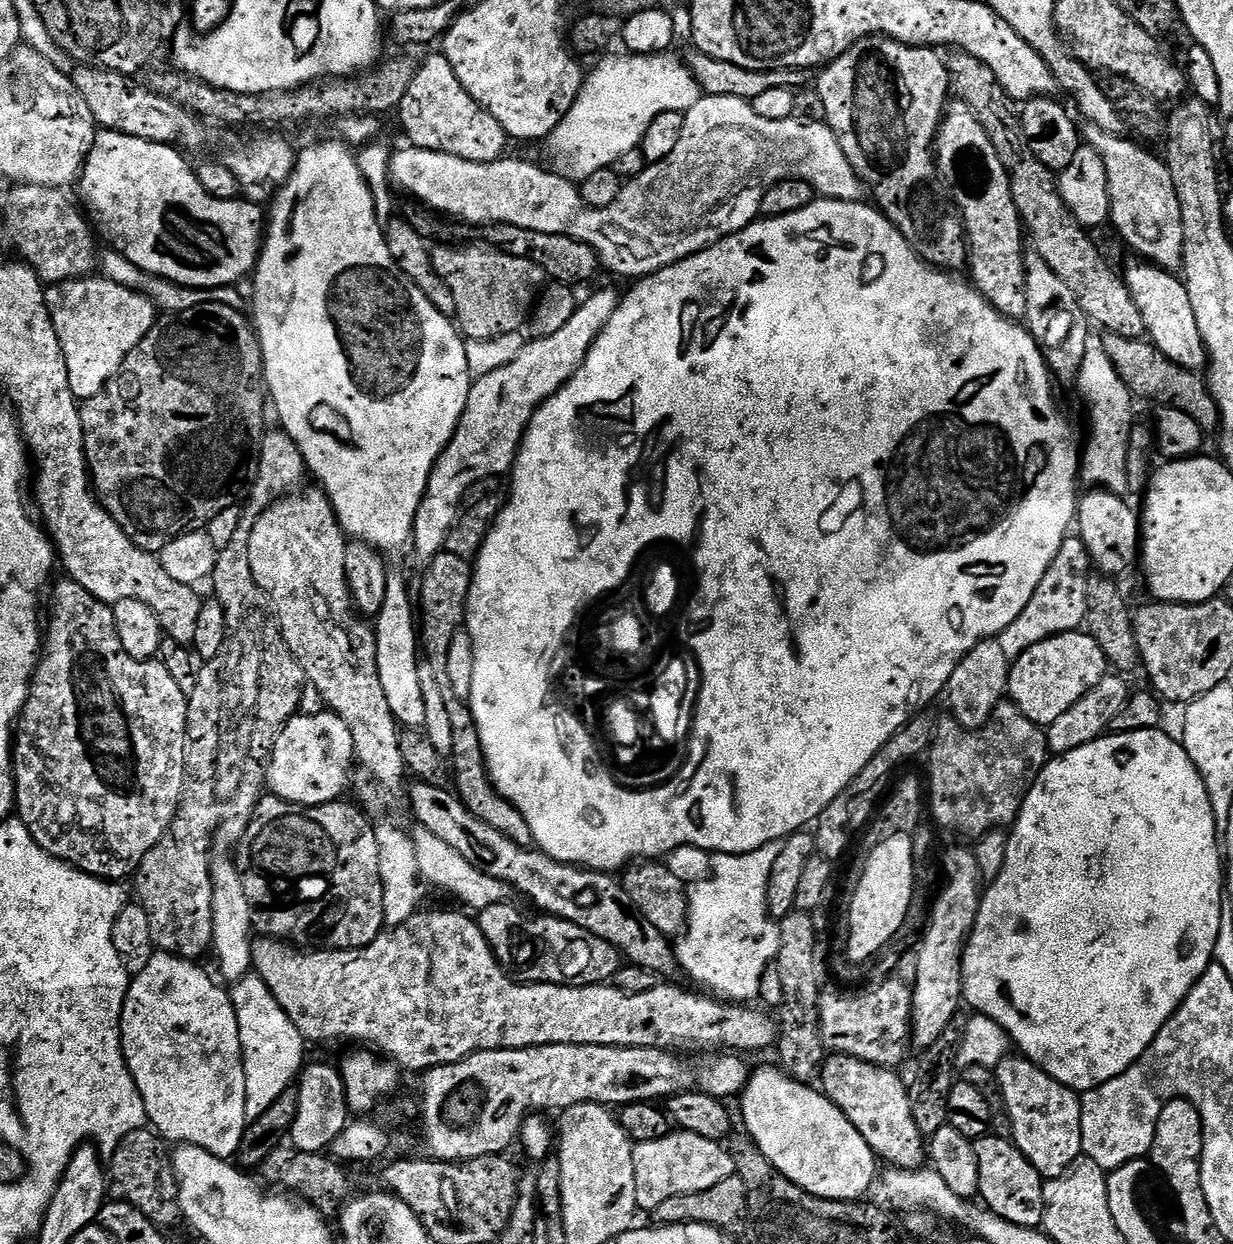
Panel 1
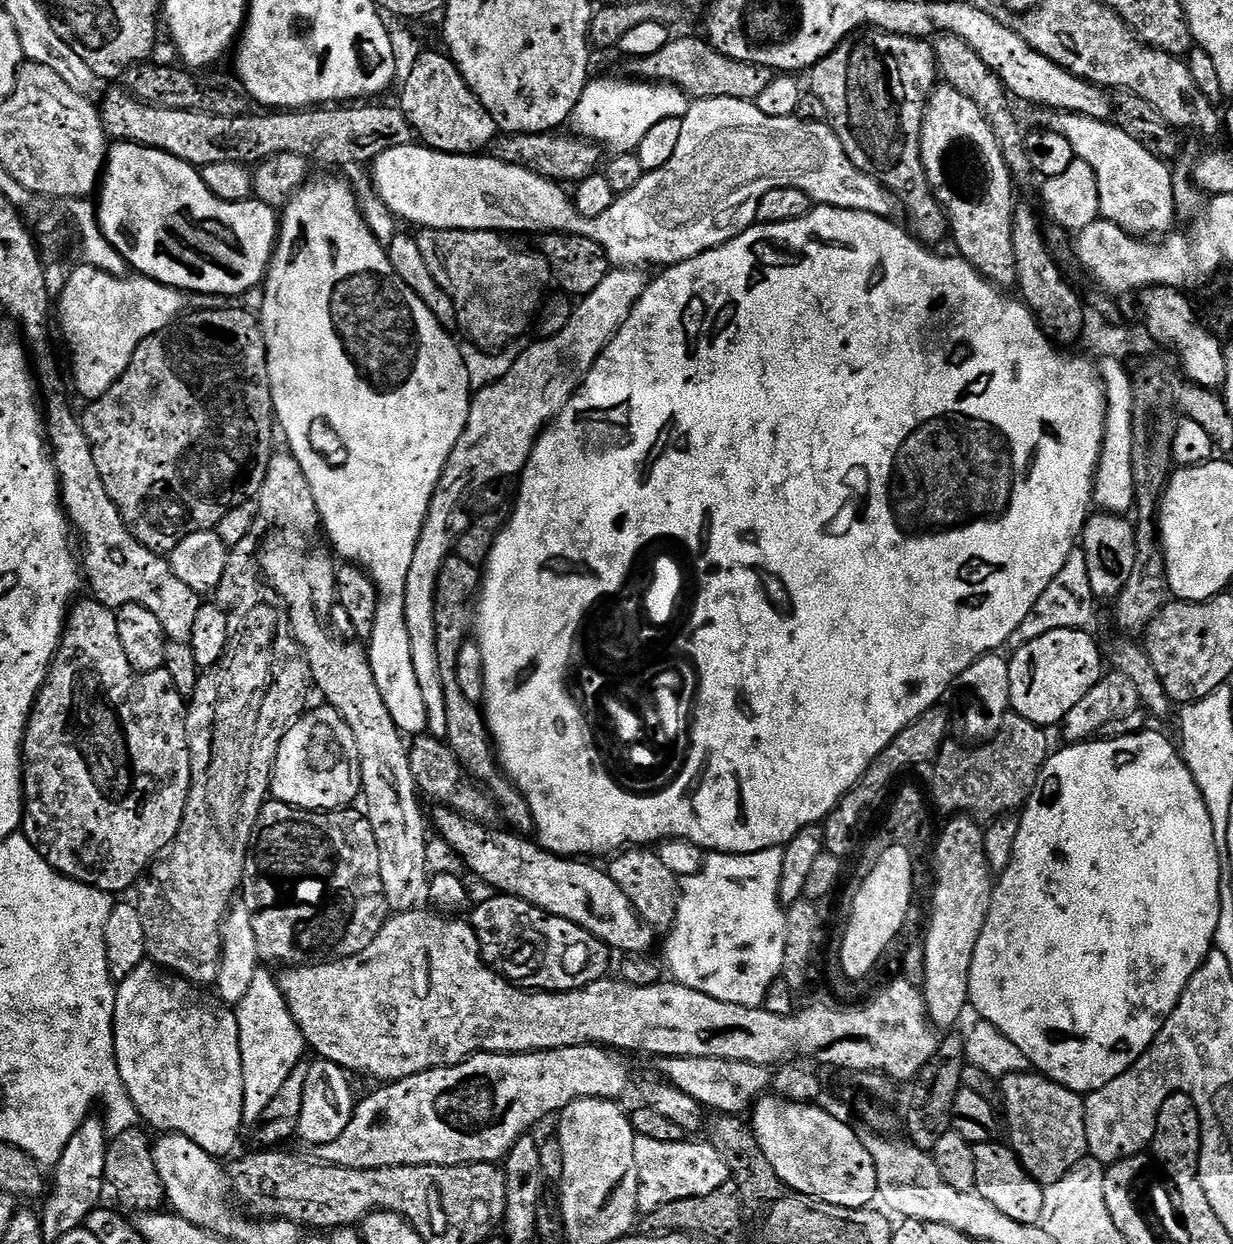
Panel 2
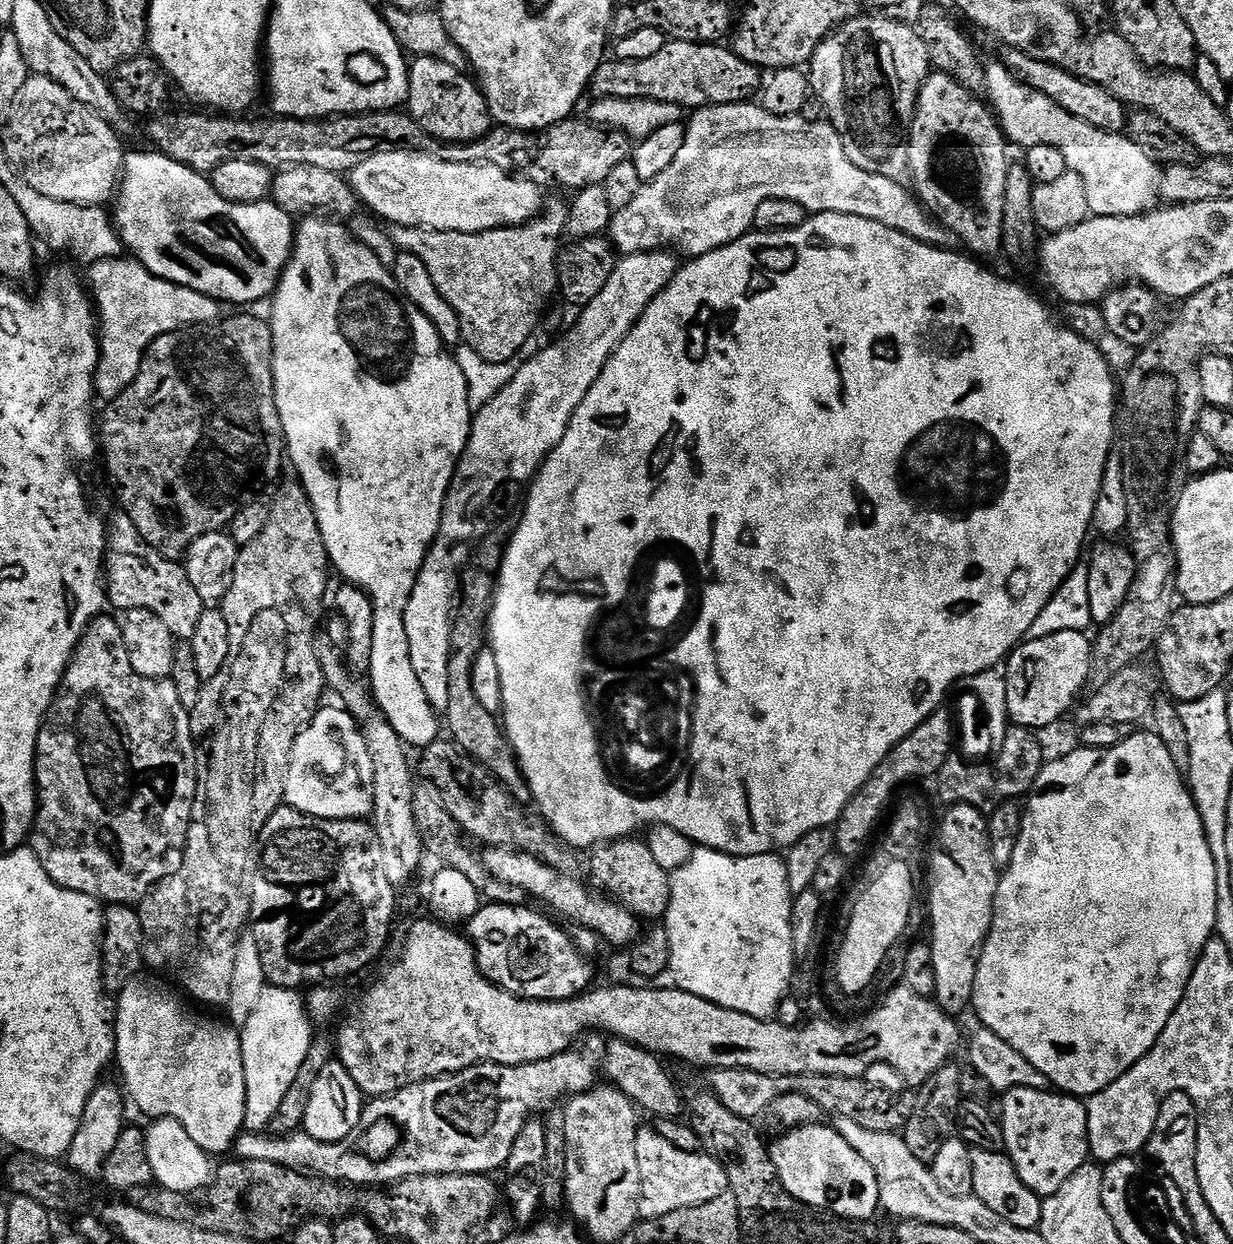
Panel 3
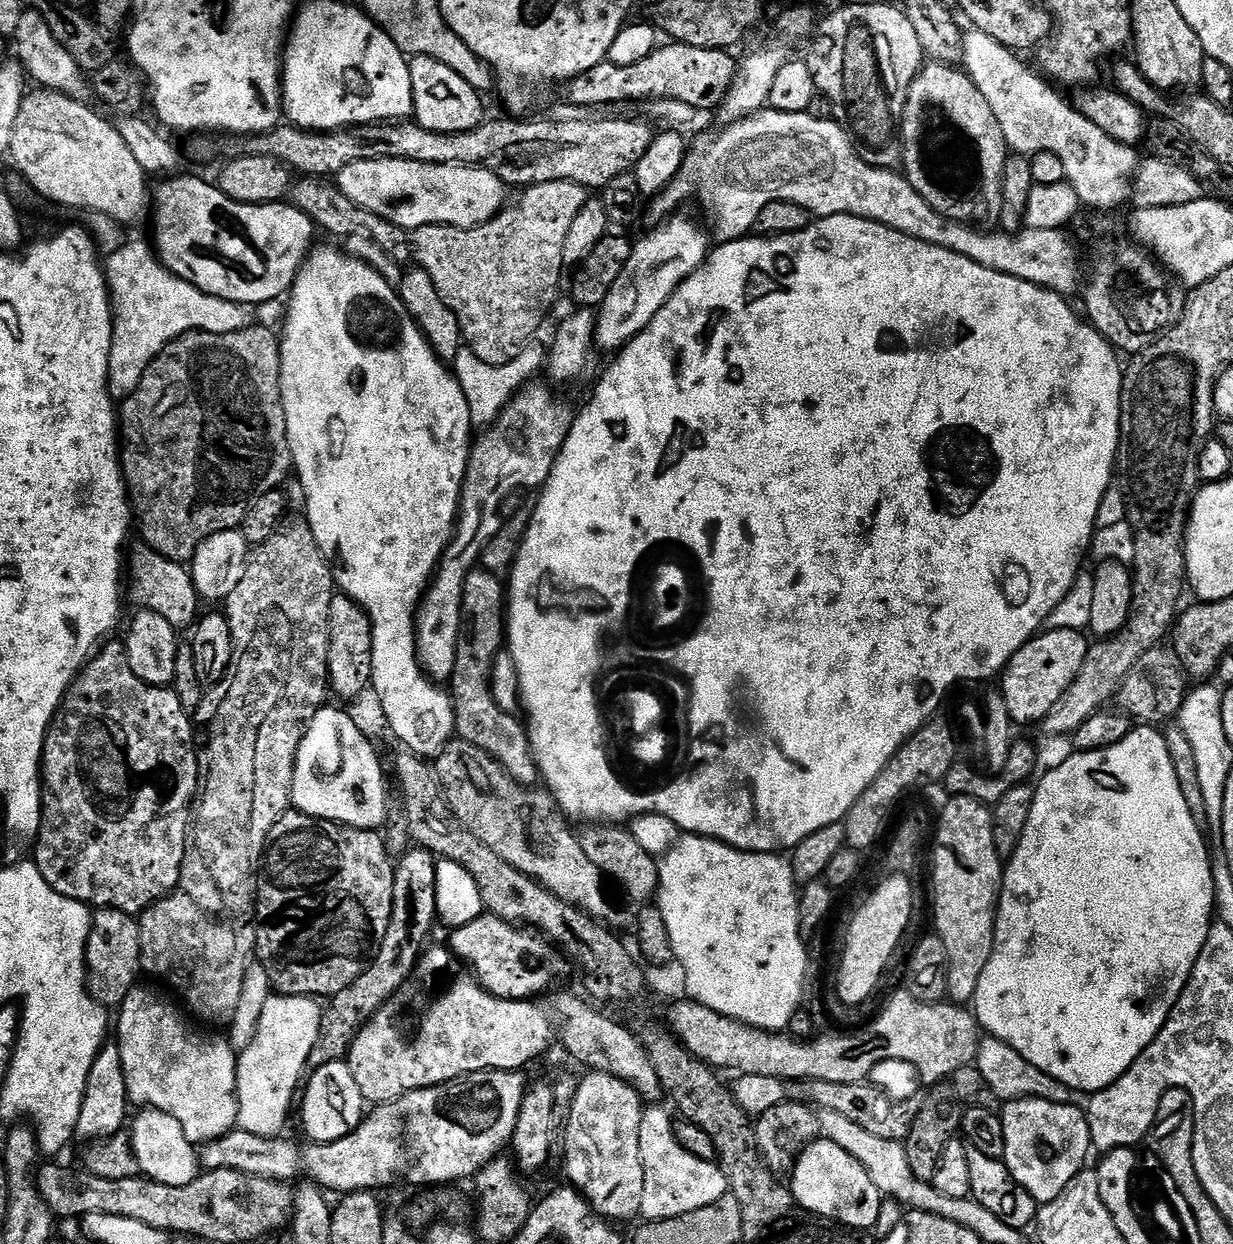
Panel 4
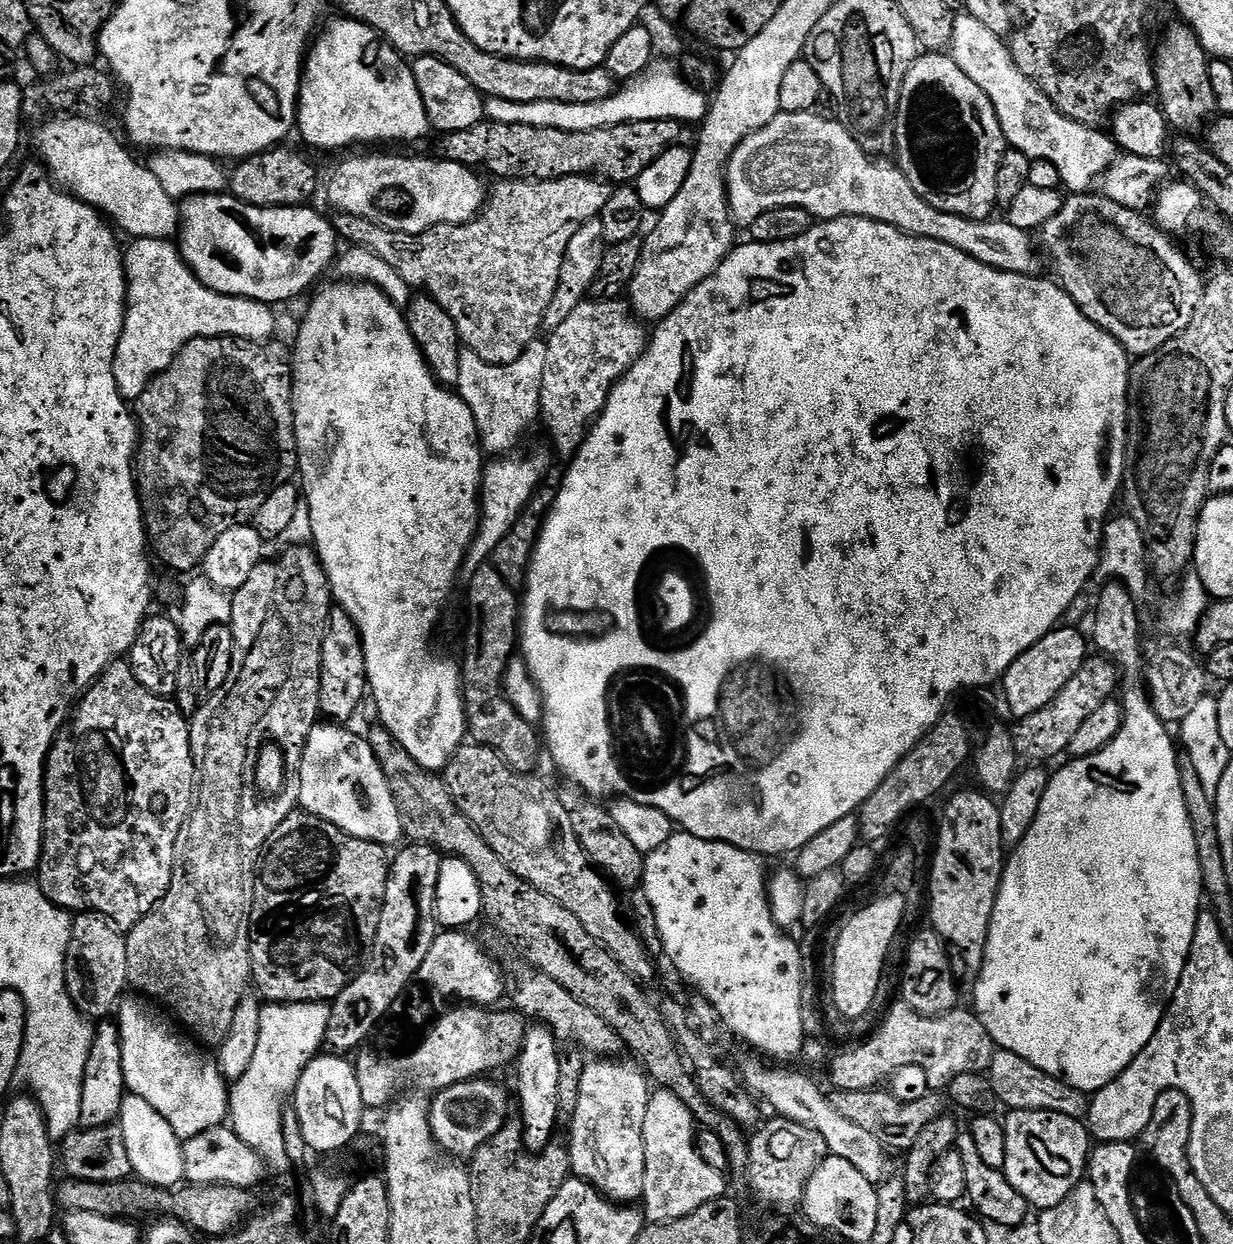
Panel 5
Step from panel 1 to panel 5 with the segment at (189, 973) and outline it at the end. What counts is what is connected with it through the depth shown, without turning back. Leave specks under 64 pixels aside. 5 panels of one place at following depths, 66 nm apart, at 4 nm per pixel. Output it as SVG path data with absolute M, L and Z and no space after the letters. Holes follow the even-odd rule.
M136 994L125 995L118 1005L118 1023L125 1089L150 1102L170 1122L181 1141L223 1125L229 1119L230 1084L217 1057L207 1056L204 1053L207 1051L195 1039L180 1036L181 1029L155 1003Z

